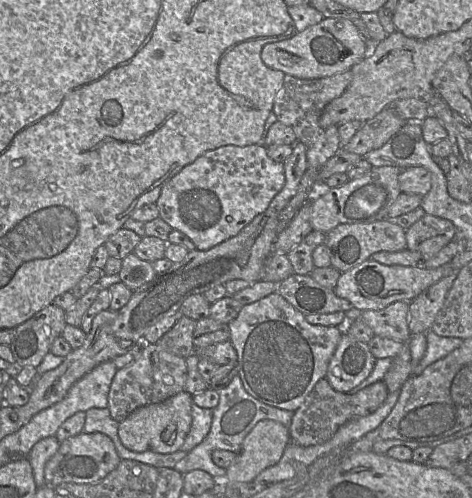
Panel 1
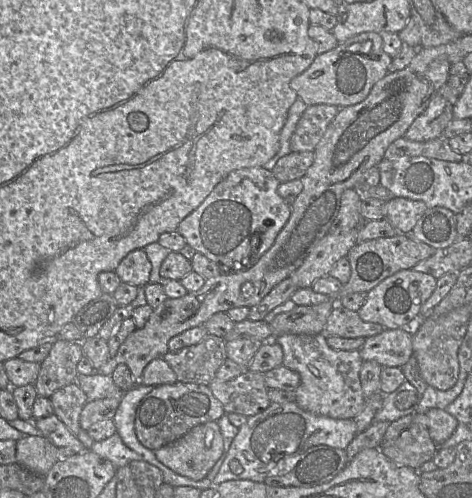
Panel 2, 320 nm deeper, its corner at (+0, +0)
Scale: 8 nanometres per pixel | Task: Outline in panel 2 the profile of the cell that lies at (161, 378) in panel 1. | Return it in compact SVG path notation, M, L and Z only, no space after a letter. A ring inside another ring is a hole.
M183 383L154 386L139 404L136 420L136 435L140 443L150 450L157 450L184 436L193 427L217 421L226 412L221 402L207 385Z

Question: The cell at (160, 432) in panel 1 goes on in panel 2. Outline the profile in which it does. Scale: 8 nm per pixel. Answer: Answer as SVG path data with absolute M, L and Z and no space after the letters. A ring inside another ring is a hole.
M216 421L206 422L154 452L175 473L203 480L224 453L223 437Z

